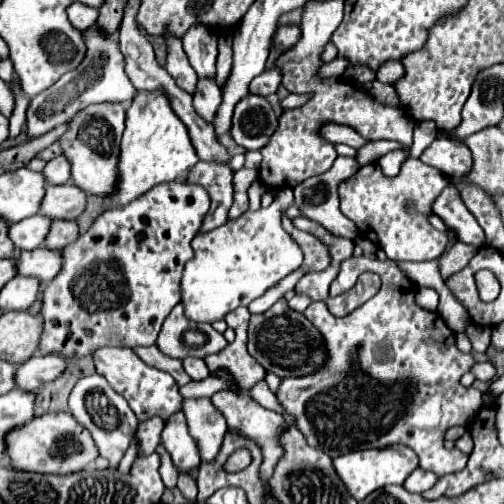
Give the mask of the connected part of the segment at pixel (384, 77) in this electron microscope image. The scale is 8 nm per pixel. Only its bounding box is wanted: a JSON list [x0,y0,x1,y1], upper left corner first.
[377,60,403,84]

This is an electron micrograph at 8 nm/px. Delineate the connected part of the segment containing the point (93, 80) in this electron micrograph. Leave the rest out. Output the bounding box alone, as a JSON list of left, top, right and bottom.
[27,26,137,138]

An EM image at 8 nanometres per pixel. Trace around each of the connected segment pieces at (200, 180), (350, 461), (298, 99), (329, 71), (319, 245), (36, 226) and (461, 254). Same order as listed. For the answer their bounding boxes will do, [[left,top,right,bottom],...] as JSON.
[[185,162,233,232],[333,446,419,500],[280,93,311,109],[321,56,349,76],[283,210,331,266],[9,214,51,250],[439,242,477,282]]

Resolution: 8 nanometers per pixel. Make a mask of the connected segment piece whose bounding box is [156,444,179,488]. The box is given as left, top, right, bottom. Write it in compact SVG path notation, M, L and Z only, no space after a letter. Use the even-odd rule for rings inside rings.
M162 444L157 447L156 452L161 456L159 473L165 486L167 488L176 487L179 473L174 466L169 453L165 450Z

